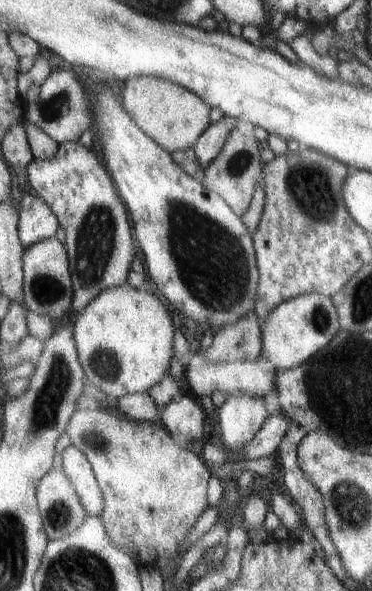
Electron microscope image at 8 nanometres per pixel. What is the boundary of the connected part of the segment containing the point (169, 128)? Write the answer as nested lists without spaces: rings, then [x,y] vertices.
[[[140,76],[140,78],[129,79],[123,85],[126,110],[138,122],[138,126],[146,134],[155,138],[156,142],[167,151],[175,153],[195,148],[213,125],[210,112],[214,106],[210,106],[204,98],[200,98],[200,94],[192,92],[190,88],[184,88],[178,82],[158,78],[158,76]]]

